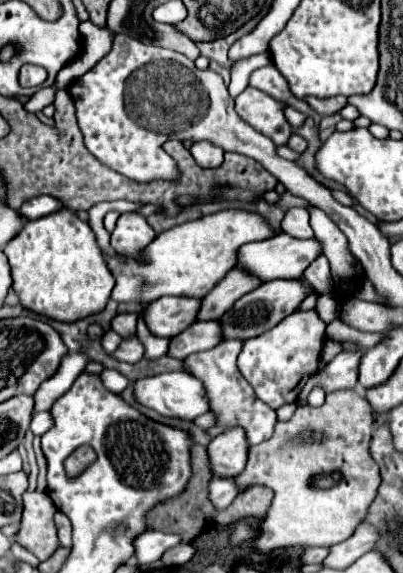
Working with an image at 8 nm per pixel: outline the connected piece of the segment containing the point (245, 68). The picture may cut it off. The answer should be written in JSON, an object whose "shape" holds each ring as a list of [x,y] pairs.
{"shape":[[[262,53],[262,55],[254,55],[254,57],[248,57],[248,59],[242,59],[238,63],[232,65],[232,81],[228,85],[230,89],[230,95],[236,99],[248,85],[248,77],[254,69],[258,67],[264,67],[264,65],[270,65],[272,59],[270,59],[270,53]]]}

